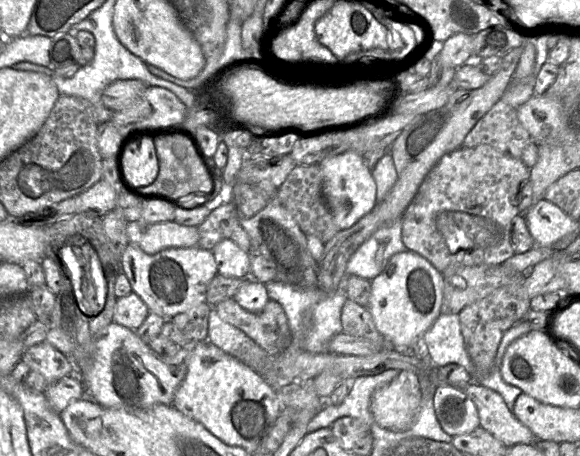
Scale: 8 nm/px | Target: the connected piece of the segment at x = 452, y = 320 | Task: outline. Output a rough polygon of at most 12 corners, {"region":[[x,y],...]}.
{"region":[[440,314],[421,338],[436,367],[473,375],[459,314]]}

